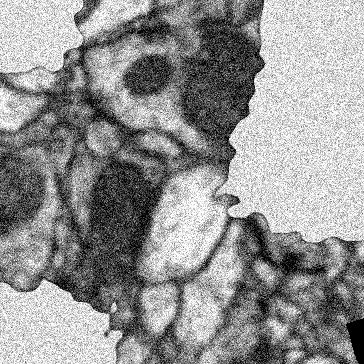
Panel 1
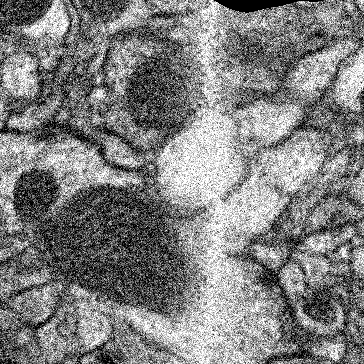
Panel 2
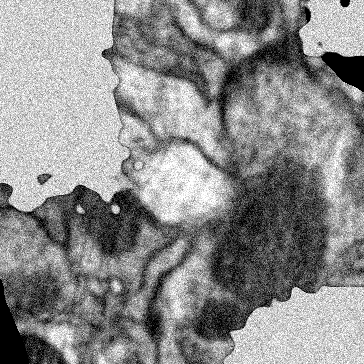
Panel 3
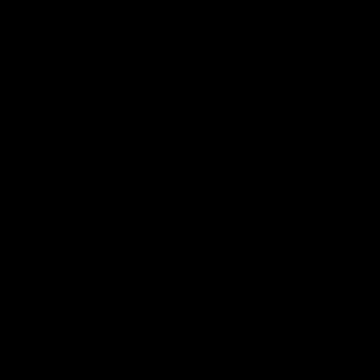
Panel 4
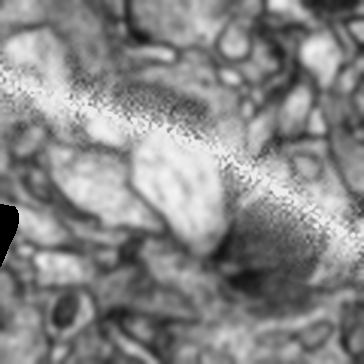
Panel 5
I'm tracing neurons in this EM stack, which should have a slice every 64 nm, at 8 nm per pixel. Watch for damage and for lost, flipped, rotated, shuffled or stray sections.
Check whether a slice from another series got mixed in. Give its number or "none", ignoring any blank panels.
none

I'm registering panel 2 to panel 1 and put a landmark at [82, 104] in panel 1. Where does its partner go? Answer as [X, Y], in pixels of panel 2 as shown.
[53, 110]

